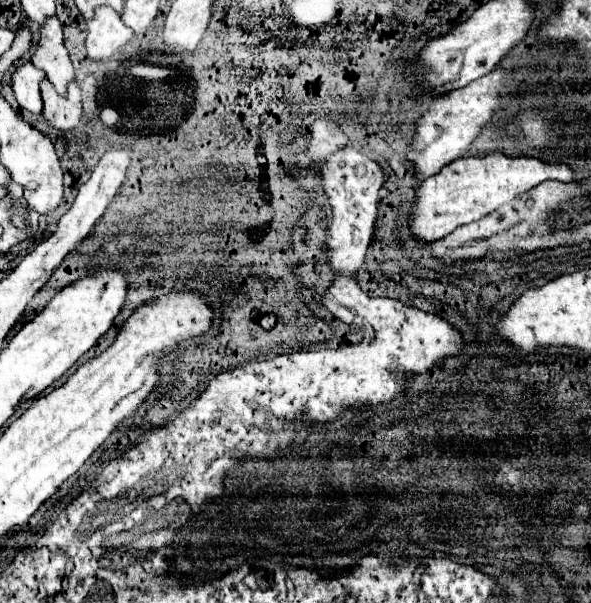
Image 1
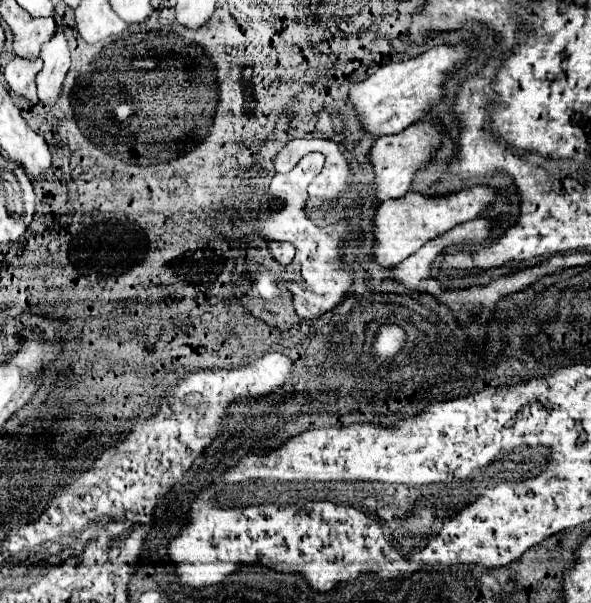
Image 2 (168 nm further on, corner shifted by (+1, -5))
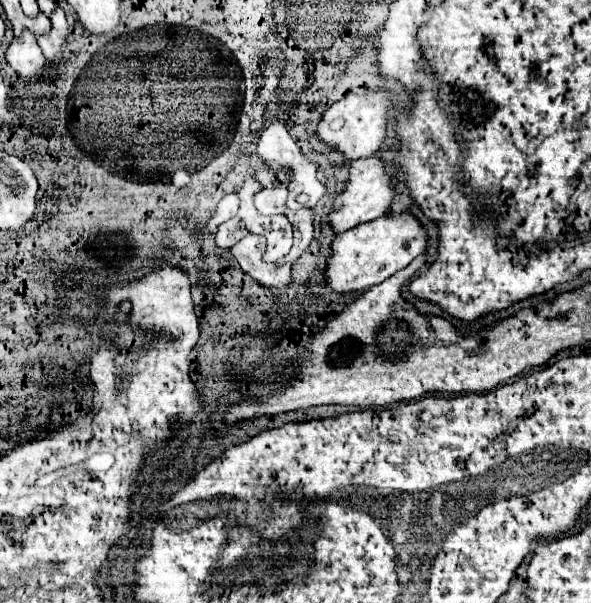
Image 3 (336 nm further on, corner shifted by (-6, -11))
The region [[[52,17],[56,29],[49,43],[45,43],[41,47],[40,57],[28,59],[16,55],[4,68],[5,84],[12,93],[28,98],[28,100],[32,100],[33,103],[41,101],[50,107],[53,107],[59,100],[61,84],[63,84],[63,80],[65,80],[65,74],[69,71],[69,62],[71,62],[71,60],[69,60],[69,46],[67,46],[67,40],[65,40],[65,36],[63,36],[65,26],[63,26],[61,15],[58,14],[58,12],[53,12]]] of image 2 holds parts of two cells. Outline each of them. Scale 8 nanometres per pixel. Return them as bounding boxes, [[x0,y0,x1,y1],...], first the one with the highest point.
[[36,12,69,107],[4,55,42,103]]

